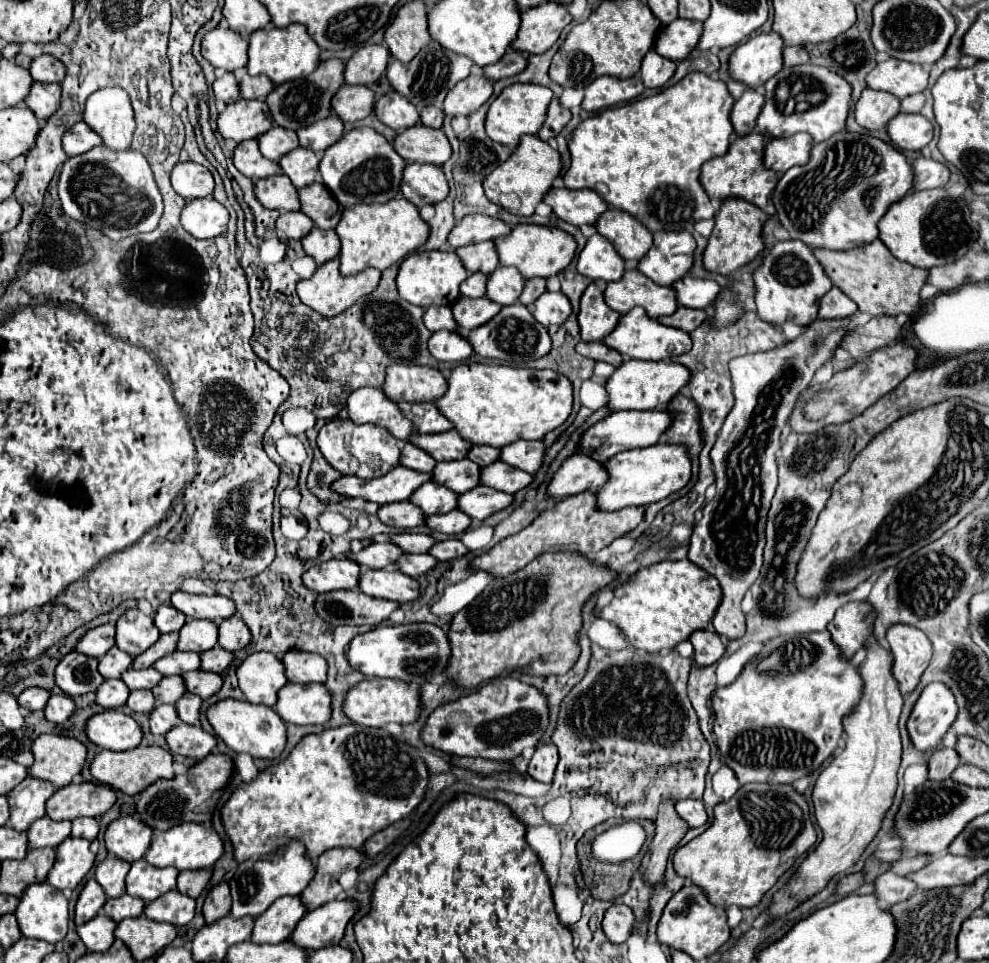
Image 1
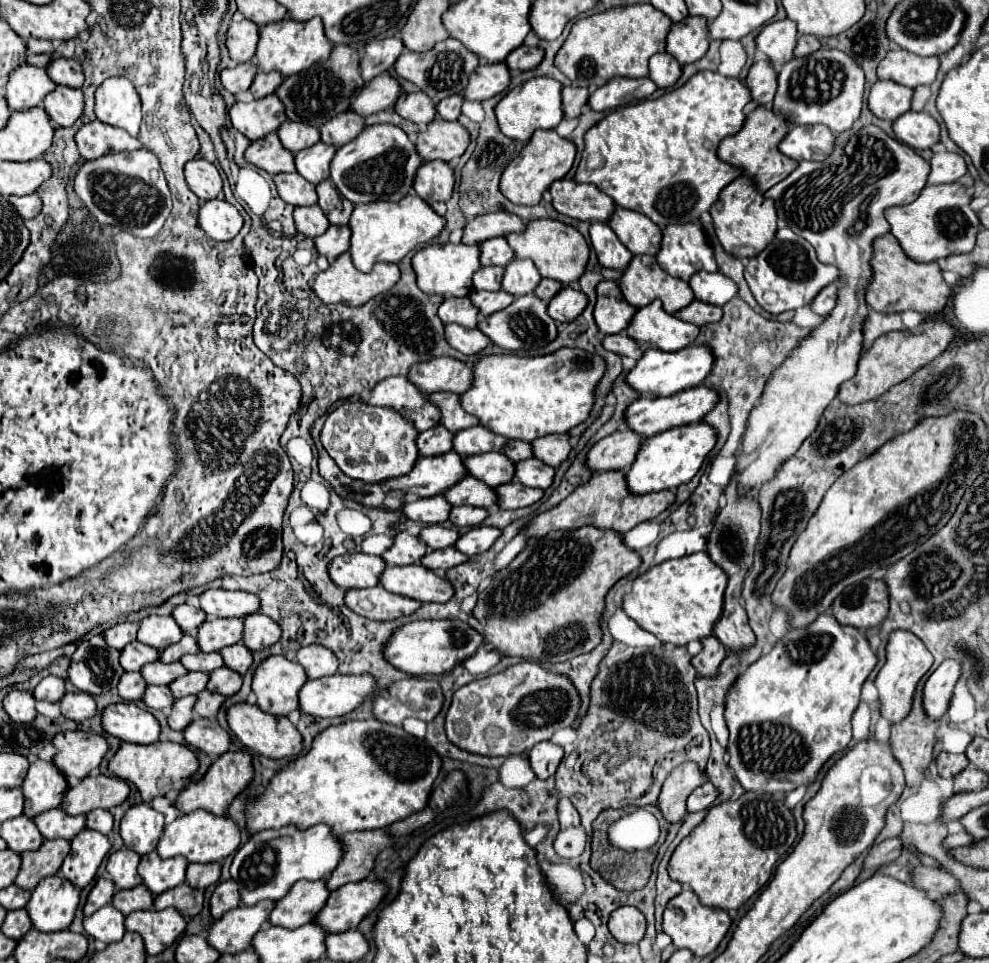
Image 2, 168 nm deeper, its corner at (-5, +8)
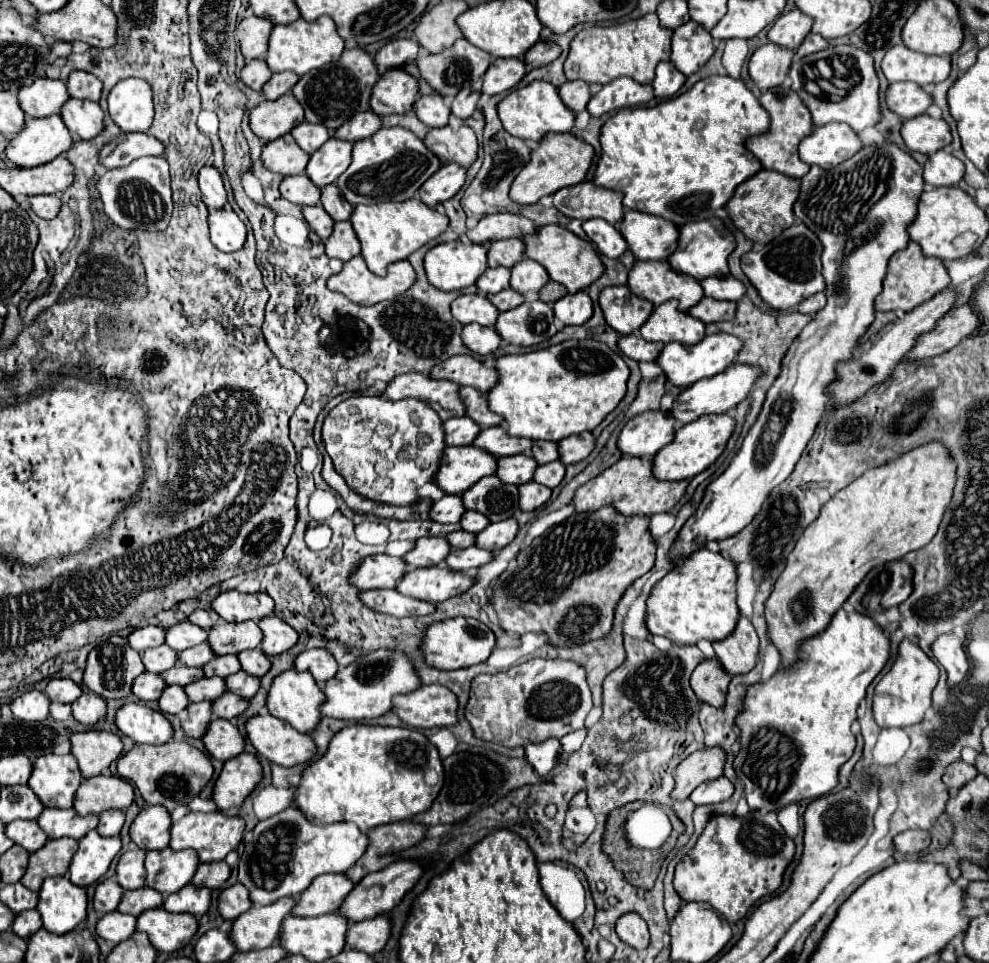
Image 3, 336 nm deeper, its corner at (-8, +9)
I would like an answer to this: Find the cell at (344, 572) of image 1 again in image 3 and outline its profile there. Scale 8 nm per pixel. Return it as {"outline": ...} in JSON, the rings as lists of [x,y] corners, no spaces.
{"outline":[[[370,555],[352,575],[352,583],[360,591],[396,587],[396,583],[408,573],[408,565],[400,557],[392,555]]]}

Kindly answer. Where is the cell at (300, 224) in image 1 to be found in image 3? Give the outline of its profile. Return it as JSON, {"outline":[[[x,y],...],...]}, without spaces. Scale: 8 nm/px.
{"outline":[[[314,205],[314,207],[302,207],[304,219],[308,221],[308,225],[312,227],[312,231],[316,231],[322,239],[328,239],[332,229],[334,229],[334,221],[332,217],[324,211],[322,205]]]}

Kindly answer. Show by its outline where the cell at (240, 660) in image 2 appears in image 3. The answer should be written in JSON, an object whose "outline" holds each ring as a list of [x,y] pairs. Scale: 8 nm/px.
{"outline":[[[260,649],[242,651],[242,653],[238,653],[238,659],[240,659],[240,663],[242,663],[242,669],[244,669],[246,673],[254,675],[254,677],[266,675],[266,673],[270,671],[270,667],[272,667],[270,659],[268,659]]]}

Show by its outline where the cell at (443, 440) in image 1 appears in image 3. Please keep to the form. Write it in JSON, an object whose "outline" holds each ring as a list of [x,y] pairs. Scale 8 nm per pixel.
{"outline":[[[504,425],[498,427],[486,427],[480,431],[480,435],[474,441],[476,447],[490,451],[496,457],[506,457],[506,455],[518,455],[518,453],[530,453],[530,445],[534,441],[524,439],[524,437],[510,437],[506,433]]]}

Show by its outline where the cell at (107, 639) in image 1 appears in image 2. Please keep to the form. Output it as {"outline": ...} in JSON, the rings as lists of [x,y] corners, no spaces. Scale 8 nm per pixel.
{"outline":[[[121,622],[121,624],[107,628],[103,632],[103,638],[107,638],[107,644],[111,648],[121,650],[123,646],[127,646],[129,642],[133,642],[137,638],[137,628],[139,628],[139,624],[135,624],[135,622]]]}

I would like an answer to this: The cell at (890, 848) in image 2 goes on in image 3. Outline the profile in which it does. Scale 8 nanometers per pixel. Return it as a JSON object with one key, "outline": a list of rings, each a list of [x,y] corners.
{"outline":[[[910,829],[894,837],[894,847],[904,855],[918,855],[930,845],[930,833],[922,829]]]}

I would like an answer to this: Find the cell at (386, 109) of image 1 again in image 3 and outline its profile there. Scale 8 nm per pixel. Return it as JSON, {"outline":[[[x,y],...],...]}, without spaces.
{"outline":[[[438,93],[420,97],[414,105],[414,113],[418,115],[418,119],[432,127],[446,127],[448,125],[448,117],[450,117],[450,107],[444,103],[444,97]]]}

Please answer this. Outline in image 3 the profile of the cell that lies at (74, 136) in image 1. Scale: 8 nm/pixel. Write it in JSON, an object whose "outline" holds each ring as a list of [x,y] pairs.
{"outline":[[[122,133],[118,141],[106,145],[100,151],[100,163],[106,169],[126,167],[138,157],[164,157],[164,145],[146,133]]]}

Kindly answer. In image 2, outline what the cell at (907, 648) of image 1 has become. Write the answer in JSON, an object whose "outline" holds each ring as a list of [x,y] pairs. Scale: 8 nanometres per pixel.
{"outline":[[[895,630],[889,634],[887,662],[883,664],[883,668],[879,670],[877,680],[875,680],[877,690],[879,690],[879,700],[881,700],[881,714],[887,720],[899,722],[909,714],[917,682],[925,676],[925,672],[931,668],[931,664],[933,664],[933,656],[927,650],[927,646],[923,646],[921,638],[915,638],[915,634],[911,634],[909,630]]]}

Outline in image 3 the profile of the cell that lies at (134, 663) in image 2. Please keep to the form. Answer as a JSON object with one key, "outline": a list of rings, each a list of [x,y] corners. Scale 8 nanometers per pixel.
{"outline":[[[168,645],[152,647],[142,653],[142,663],[146,665],[146,671],[150,673],[164,673],[166,669],[172,669],[178,661],[178,653],[170,649]]]}

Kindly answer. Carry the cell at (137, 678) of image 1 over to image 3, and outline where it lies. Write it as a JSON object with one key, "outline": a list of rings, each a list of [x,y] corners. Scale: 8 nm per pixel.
{"outline":[[[176,665],[172,669],[168,669],[166,673],[162,673],[162,677],[166,679],[168,685],[190,685],[198,679],[204,677],[204,671],[202,669],[194,669],[194,667],[182,667],[182,665]]]}

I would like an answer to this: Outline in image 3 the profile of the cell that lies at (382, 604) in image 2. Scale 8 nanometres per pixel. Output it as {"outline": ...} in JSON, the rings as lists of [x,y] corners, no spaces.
{"outline":[[[374,589],[374,591],[362,591],[360,599],[364,605],[368,605],[374,611],[394,615],[394,617],[418,617],[418,615],[430,615],[434,613],[436,605],[420,599],[406,597],[398,593],[396,589]]]}

